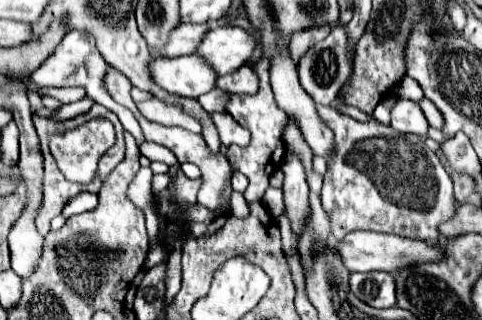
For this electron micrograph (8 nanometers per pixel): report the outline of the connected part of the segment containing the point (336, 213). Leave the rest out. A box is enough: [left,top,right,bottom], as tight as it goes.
[318,105,454,241]

